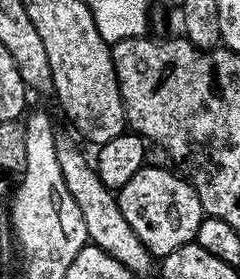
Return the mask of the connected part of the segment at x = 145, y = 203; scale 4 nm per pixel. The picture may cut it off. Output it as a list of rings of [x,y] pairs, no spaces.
[[[145,166],[117,190],[121,214],[125,214],[129,226],[137,233],[137,238],[145,242],[155,258],[173,254],[173,250],[192,243],[205,215],[190,182],[170,167],[167,168]]]

